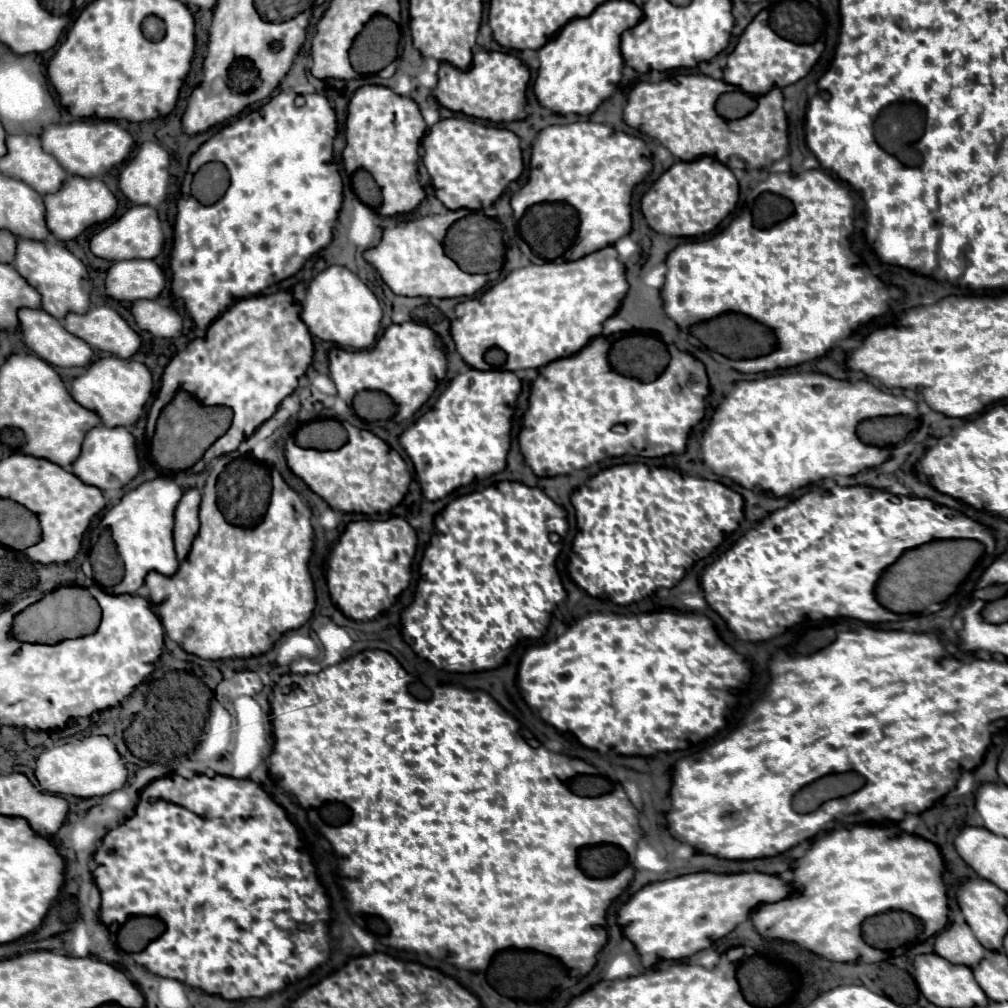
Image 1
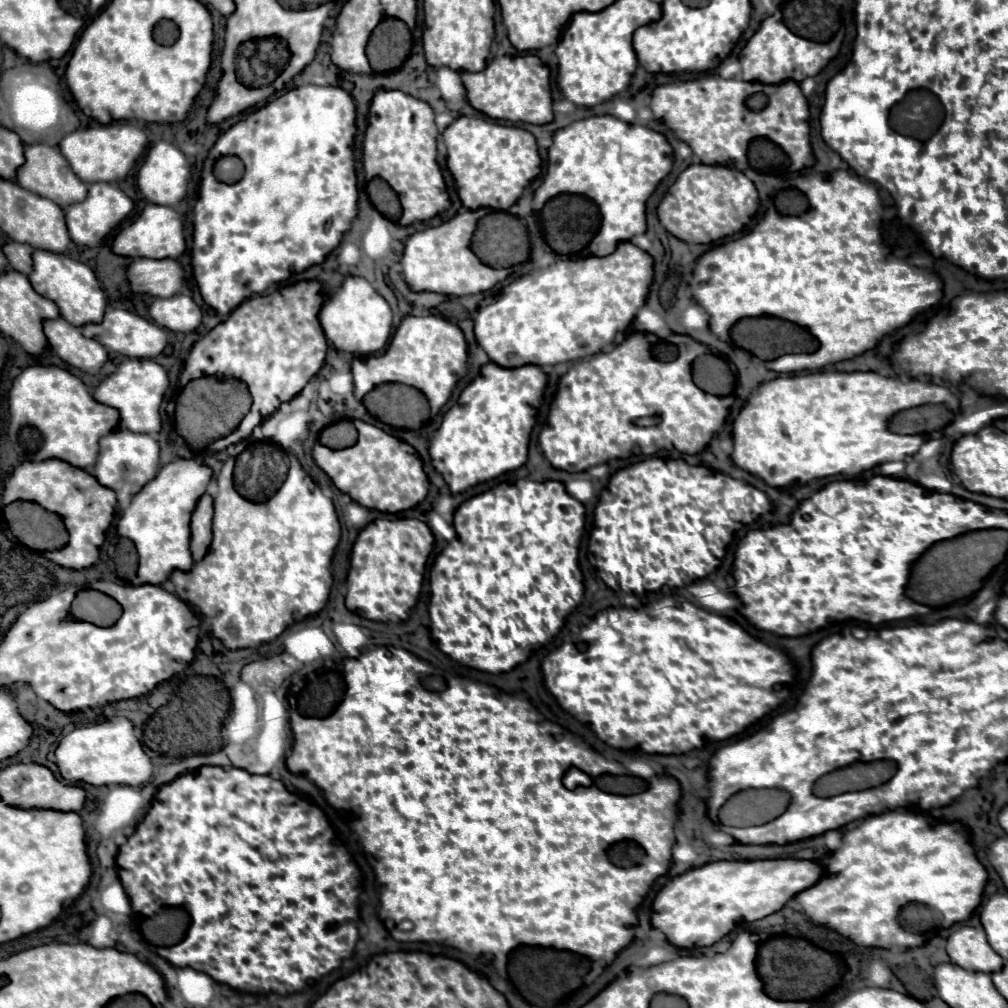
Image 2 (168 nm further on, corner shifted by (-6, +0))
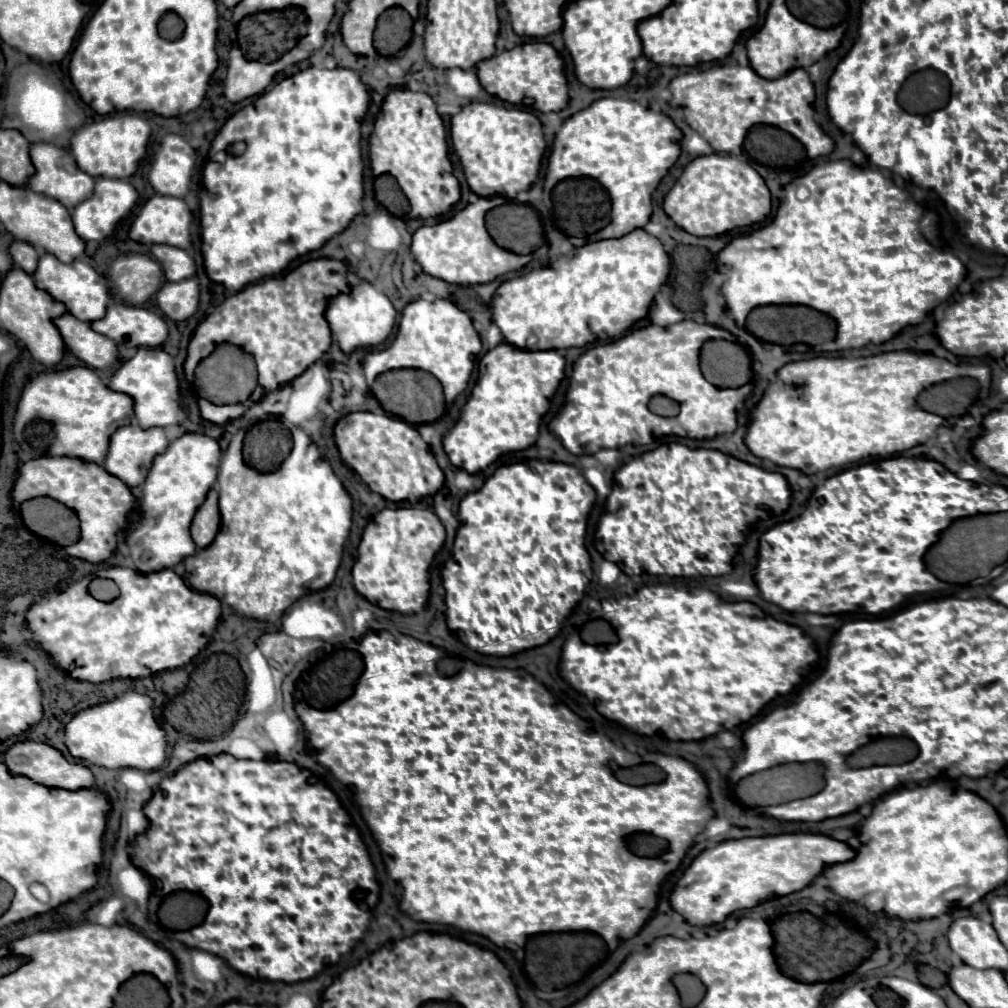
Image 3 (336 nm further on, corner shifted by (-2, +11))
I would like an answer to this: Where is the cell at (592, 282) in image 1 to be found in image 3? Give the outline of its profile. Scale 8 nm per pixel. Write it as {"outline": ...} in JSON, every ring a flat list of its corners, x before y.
{"outline":[[634,229,632,233,618,239,604,239,584,245,576,249,572,257,562,257,540,271,532,271,518,287,510,287,510,279,504,281,498,287,498,297,492,303,494,323,500,327,506,343,530,351,602,343,620,337,620,333,628,331,636,321,648,315,654,295,662,289,668,275,670,255,664,251,664,245,644,229]]}

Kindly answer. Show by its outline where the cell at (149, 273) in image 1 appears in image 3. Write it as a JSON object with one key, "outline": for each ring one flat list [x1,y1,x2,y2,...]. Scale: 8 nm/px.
{"outline":[[152,245,152,255,160,261,168,281,182,281,184,277,192,277,196,273,194,259,184,249,172,245]]}

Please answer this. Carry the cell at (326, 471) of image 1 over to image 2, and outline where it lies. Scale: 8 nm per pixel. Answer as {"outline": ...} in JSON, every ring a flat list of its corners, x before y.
{"outline":[[362,420,354,422,358,430,358,442,354,446,344,450,330,450,322,444,314,444,312,448,314,462,324,470,334,486,360,506,388,514,414,508,418,502,422,502,428,492,428,478,422,470,422,462,416,450,372,424]]}

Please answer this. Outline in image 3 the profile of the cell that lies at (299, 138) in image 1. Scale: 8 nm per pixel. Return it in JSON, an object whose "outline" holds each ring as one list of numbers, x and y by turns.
{"outline":[[308,67,306,71,300,71,292,77,286,77,284,81,280,81,272,91,266,91,264,95,260,95,254,103,246,105,244,109,240,109,238,113,234,113,224,127,218,131,216,139,212,141,212,153,224,151,228,149,232,143,236,141,246,141,248,147,242,155,232,155,230,159,226,159,224,163,218,161,208,161,208,165,204,167,204,187,200,191,200,221,202,221,202,255,204,255,204,265,206,265,206,273,212,281,222,283,226,289,244,289,248,283,258,281,262,277,270,277,276,275,280,271,284,271,294,259,298,259,300,255,306,255,310,251,320,249,330,237,342,233,350,221,362,211,362,171,364,171,364,163,362,163,362,153,360,153,360,123,368,111,370,105,370,93,366,89,366,85,362,83,360,75,352,69,318,69,318,67]]}

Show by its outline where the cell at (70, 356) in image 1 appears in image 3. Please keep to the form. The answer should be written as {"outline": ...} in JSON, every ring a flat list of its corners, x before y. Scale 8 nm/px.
{"outline":[[64,313,54,323,60,329,66,347,86,365,90,365,94,369,108,369,120,361,116,343,112,339,96,333,90,327,90,323,84,323,80,319,72,317,70,313]]}

